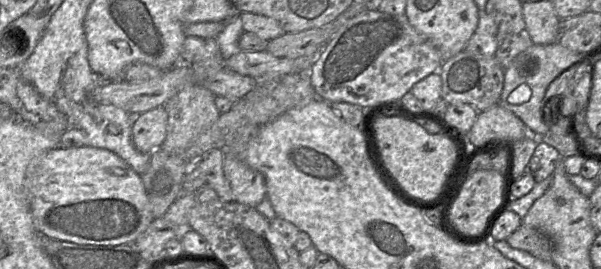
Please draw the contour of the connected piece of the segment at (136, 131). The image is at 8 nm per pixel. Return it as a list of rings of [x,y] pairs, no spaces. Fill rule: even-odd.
[[[158,106],[135,116],[132,126],[132,142],[143,153],[159,148],[166,137],[168,114]]]

